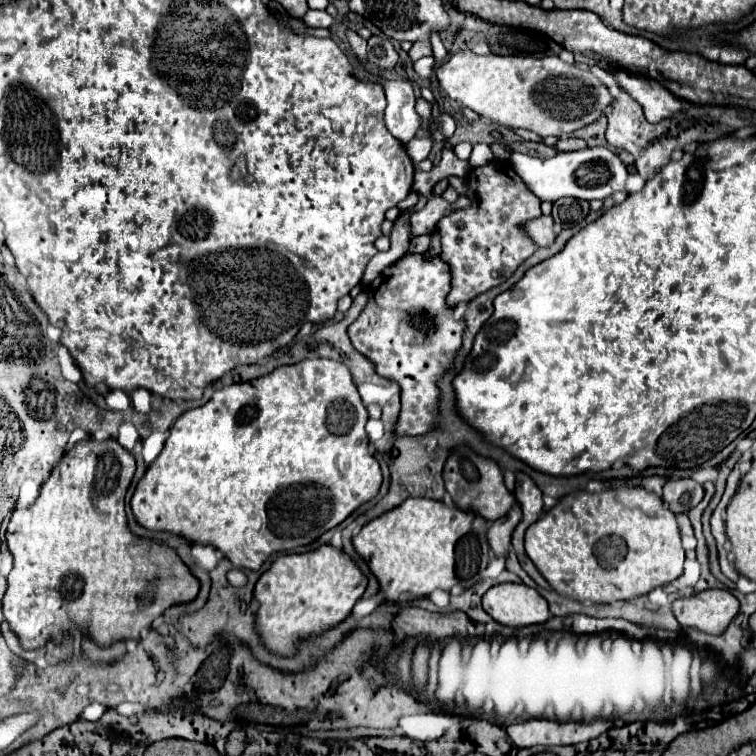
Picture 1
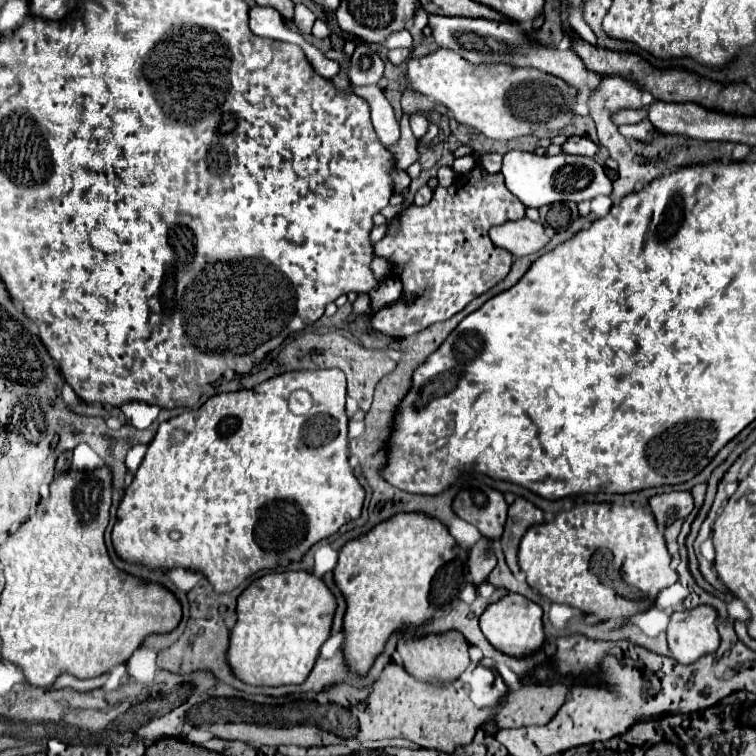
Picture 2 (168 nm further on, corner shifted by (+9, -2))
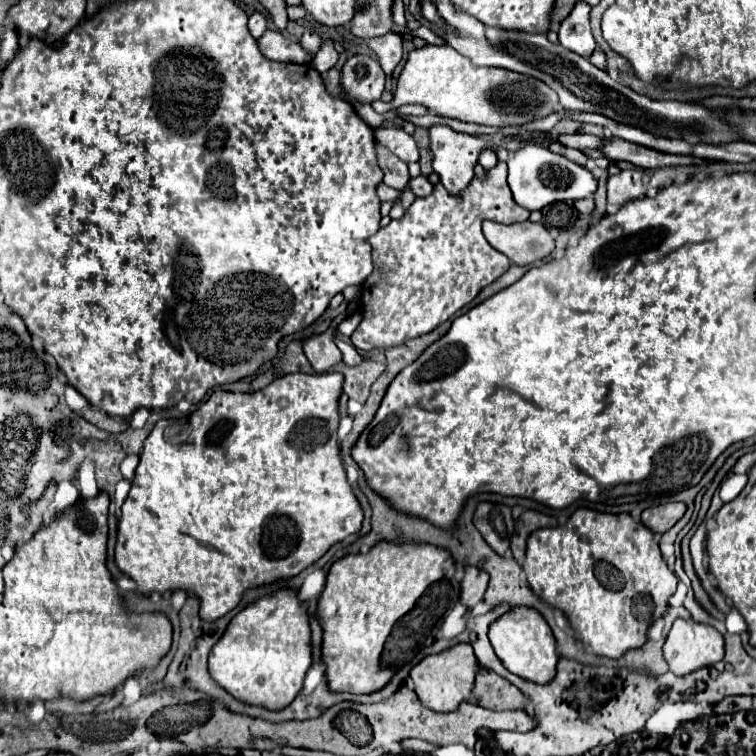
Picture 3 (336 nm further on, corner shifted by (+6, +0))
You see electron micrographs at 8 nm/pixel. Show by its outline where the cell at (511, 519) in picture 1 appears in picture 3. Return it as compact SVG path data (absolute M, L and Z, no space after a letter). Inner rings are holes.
M467 567L465 569L465 577L461 581L461 595L459 595L459 601L467 607L467 609L473 609L485 595L485 589L487 589L487 583L489 583L489 577L485 571L481 569L475 569L475 567Z

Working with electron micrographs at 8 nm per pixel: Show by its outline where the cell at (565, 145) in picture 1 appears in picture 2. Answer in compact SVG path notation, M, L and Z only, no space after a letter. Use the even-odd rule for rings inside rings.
M568 137L566 143L562 145L564 153L572 153L572 155L586 155L586 157L594 157L596 153L596 143L592 143L586 137Z

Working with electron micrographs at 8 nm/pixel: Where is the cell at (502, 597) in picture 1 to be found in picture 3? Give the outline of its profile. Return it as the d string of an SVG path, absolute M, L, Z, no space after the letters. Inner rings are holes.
M523 607L511 609L489 627L489 639L497 657L511 673L527 681L533 681L537 685L545 685L553 681L559 661L559 655L555 651L555 637L547 621L535 609L523 609Z

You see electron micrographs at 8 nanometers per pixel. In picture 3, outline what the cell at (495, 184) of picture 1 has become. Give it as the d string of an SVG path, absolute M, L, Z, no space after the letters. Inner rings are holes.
M499 161L493 169L487 171L483 179L475 177L467 191L463 191L461 197L451 197L441 183L433 187L433 193L427 197L417 197L413 205L405 211L405 215L397 221L391 221L387 227L381 227L373 237L373 273L365 279L361 285L361 299L359 299L359 311L361 311L361 323L351 335L351 341L357 349L383 349L383 347L395 347L403 341L421 337L441 323L445 323L453 313L457 313L461 307L471 303L475 295L489 283L493 283L497 277L501 277L511 261L493 249L481 231L481 221L491 219L495 223L511 225L517 221L527 221L529 211L515 205L509 185L507 185L507 163Z

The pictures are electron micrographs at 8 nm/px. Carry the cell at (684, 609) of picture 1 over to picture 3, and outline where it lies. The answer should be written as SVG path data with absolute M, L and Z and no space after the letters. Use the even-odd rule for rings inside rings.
M677 619L663 645L663 657L669 671L679 677L719 663L723 661L723 655L723 635L713 627L699 625L691 619Z

